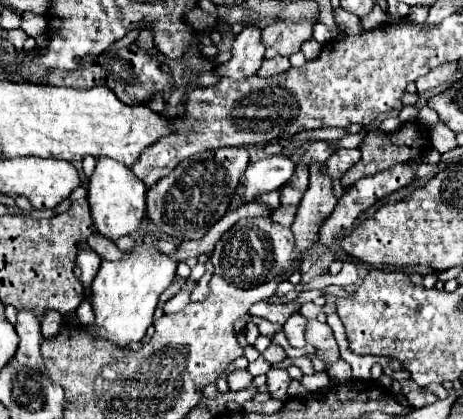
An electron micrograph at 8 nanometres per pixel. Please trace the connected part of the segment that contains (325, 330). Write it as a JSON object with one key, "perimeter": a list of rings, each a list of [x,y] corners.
{"perimeter":[[[310,319],[308,321],[308,331],[306,331],[306,341],[312,343],[312,347],[316,349],[316,357],[326,361],[326,369],[332,367],[340,359],[336,339],[332,335],[332,329],[326,323]]]}

